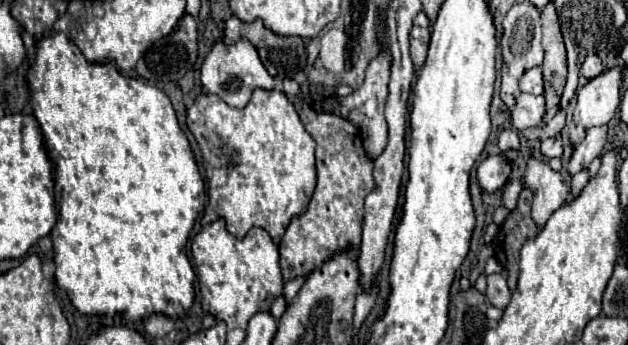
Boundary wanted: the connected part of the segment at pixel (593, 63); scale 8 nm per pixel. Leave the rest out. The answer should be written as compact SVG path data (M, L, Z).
M587 56L581 66L581 76L585 80L593 80L593 78L597 78L597 74L603 74L603 70L605 70L605 66L601 64L599 56Z

